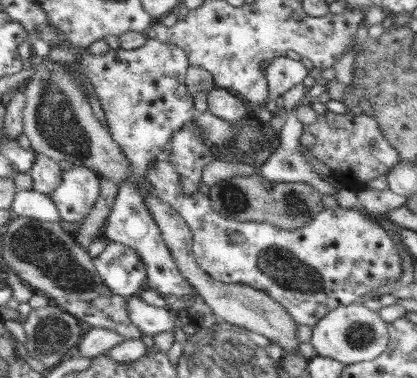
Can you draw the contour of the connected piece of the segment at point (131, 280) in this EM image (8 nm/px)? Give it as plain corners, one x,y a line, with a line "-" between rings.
111,241
95,261
105,282
121,296
137,296
147,280
148,271
143,259
127,244

